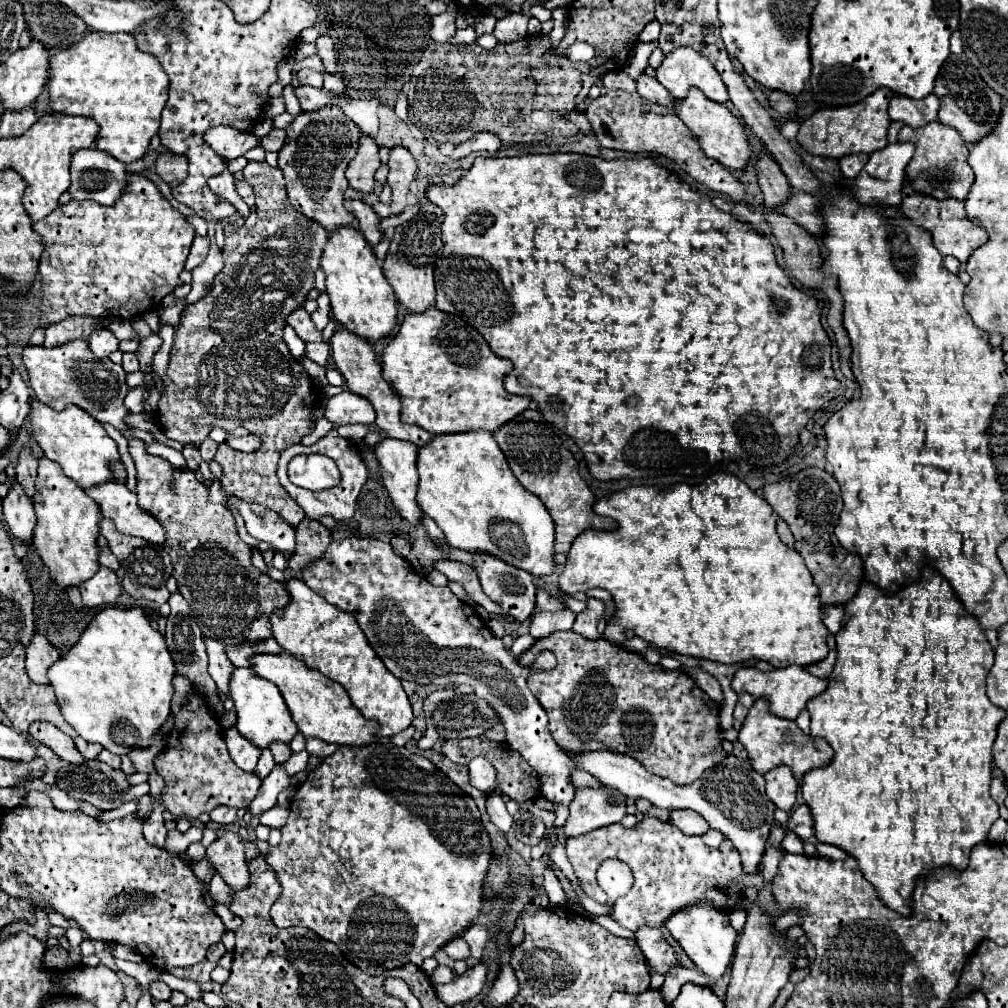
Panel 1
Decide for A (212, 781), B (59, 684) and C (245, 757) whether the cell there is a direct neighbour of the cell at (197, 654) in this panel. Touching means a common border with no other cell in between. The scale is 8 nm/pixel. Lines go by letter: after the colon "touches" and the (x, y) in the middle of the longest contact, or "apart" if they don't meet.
A: touches (192, 684)
B: touches (170, 655)
C: apart

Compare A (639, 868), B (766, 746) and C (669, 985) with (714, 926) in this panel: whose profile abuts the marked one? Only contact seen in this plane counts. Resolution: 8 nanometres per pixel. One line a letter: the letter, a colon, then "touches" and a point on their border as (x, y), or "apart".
A: touches (695, 905)
B: apart
C: touches (706, 975)

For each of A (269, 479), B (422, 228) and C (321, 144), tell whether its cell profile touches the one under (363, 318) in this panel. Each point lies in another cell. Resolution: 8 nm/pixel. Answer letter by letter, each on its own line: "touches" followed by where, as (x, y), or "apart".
A: touches (323, 250)
B: touches (388, 281)
C: touches (339, 226)

